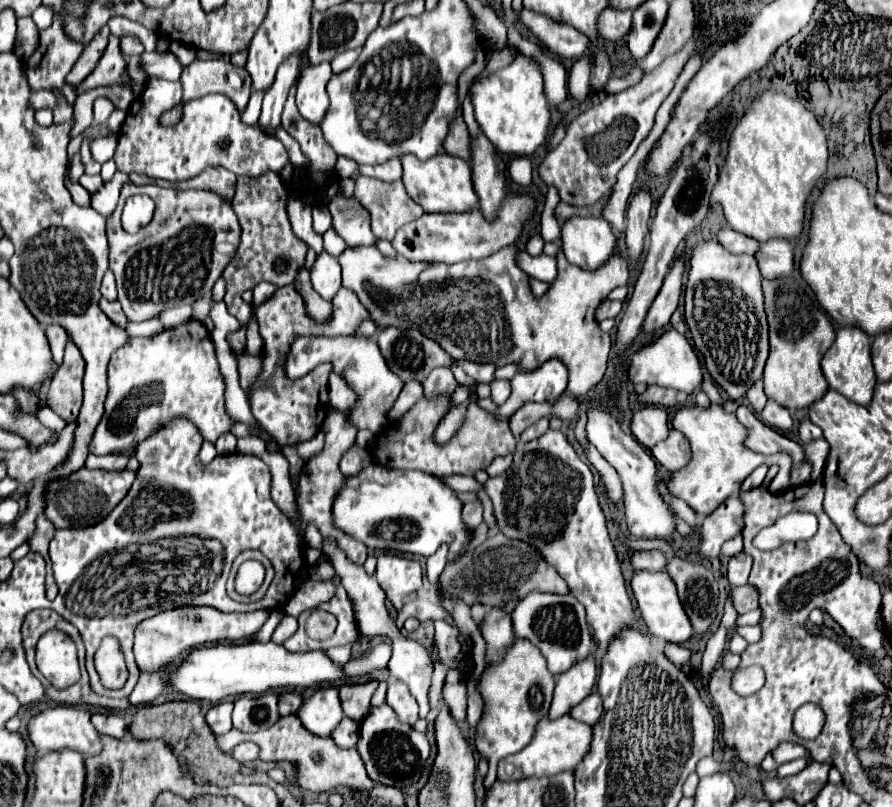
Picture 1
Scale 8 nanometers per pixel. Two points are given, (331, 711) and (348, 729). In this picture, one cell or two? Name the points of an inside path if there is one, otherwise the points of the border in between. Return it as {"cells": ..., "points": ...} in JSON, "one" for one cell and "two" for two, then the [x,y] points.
{"cells":"two","points":[[331,737],[333,730],[335,730],[335,728],[338,728],[339,724],[346,718]]}

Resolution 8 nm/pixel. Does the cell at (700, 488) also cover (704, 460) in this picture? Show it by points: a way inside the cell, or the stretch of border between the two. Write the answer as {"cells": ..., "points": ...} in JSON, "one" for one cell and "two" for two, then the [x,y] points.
{"cells":"one","points":[[700,474]]}

